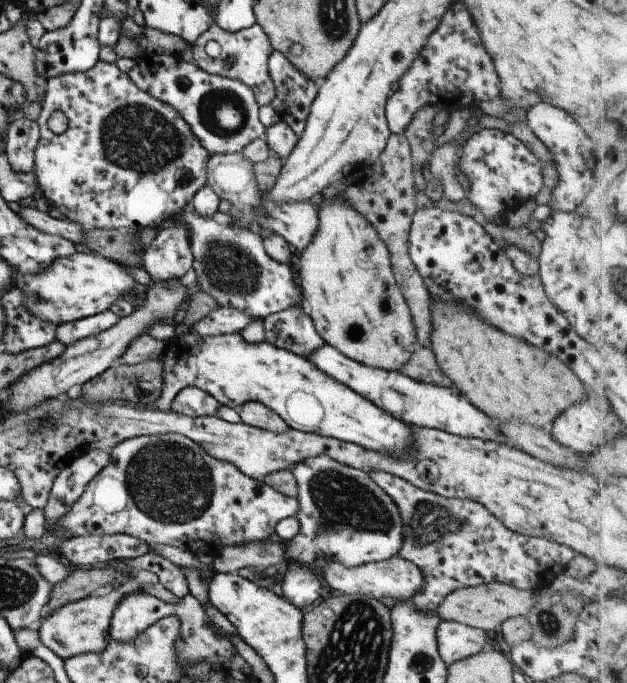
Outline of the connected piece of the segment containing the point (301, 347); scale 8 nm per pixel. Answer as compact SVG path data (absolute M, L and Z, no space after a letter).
M290 306L263 319L266 341L308 359L325 342L305 306Z

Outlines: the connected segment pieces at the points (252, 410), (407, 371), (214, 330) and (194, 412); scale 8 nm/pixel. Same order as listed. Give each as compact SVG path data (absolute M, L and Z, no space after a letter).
M246 402L238 408L238 411L238 416L244 424L278 434L290 430L290 426L277 412L260 402Z
M418 347L409 362L406 362L399 371L416 382L439 387L454 387L452 380L440 370L434 351L430 348Z
M232 306L220 307L196 321L192 326L191 334L199 337L236 334L236 332L242 332L254 320L260 320L260 318L254 318L252 314Z
M196 387L183 388L174 398L170 411L192 418L216 416L221 404L207 392Z

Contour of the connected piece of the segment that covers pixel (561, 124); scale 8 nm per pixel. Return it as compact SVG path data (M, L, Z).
M538 102L528 110L527 124L530 130L538 137L546 148L552 153L554 165L558 171L558 183L552 189L549 205L553 211L572 212L580 211L582 202L590 199L594 194L592 176L596 170L588 170L582 160L580 144L593 147L588 141L583 128L565 110L552 106L547 102Z

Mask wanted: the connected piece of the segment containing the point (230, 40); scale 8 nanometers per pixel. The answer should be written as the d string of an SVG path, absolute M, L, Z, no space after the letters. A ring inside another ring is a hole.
M256 23L247 29L229 33L222 30L218 25L210 25L208 30L198 37L196 43L191 46L195 63L209 74L218 74L230 79L238 79L246 84L258 102L259 107L271 105L275 98L274 84L268 74L268 58L274 51L264 29ZM208 42L218 42L220 44L220 54L218 57L210 57L206 54L206 44Z

